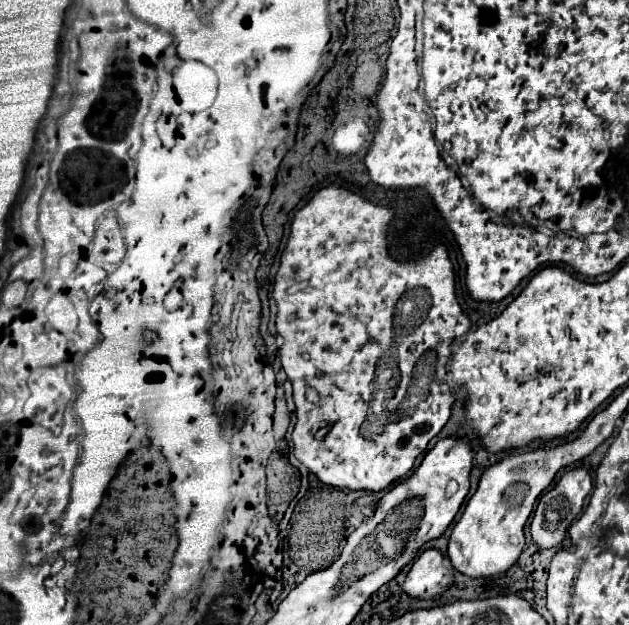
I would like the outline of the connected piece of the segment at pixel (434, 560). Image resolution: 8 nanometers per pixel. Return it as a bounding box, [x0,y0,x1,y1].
[403,548,453,600]

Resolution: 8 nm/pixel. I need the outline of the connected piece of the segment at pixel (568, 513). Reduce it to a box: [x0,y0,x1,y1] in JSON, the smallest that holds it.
[529,468,593,550]

